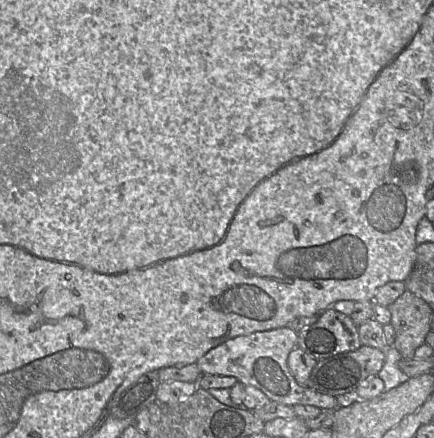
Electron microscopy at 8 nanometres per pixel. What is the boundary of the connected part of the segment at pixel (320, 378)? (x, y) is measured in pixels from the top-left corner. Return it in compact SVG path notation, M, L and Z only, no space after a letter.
M362 345L354 351L317 360L308 387L334 397L355 393L367 378L378 374L385 357L385 351Z

